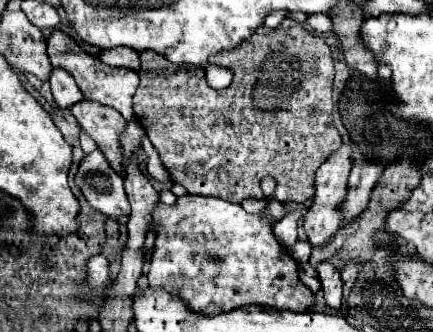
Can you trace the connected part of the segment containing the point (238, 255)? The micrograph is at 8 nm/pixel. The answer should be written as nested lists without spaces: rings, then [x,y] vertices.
[[[185,194],[171,206],[157,202],[149,222],[149,230],[155,232],[149,286],[177,296],[199,316],[217,316],[251,304],[305,310],[313,302],[313,292],[299,280],[299,264],[285,254],[271,230],[273,220],[283,216],[283,204],[277,200],[261,214],[247,214],[239,204],[211,196]]]

